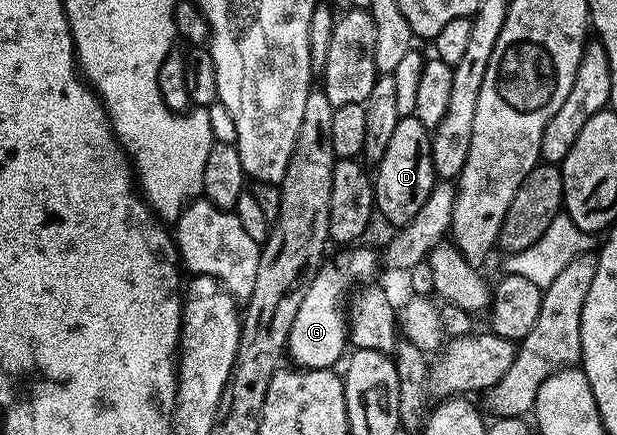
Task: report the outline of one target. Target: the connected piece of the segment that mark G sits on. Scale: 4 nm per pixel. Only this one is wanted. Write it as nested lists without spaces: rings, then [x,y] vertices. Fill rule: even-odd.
[[[355,244],[350,248],[343,248],[335,259],[324,261],[315,279],[309,284],[305,292],[305,300],[301,300],[301,309],[293,319],[293,328],[289,328],[289,340],[285,351],[288,359],[292,358],[296,367],[304,370],[330,370],[338,367],[344,357],[343,349],[348,349],[347,337],[348,319],[345,317],[345,307],[352,293],[351,285],[360,278],[360,283],[372,281],[375,269],[380,269],[381,258],[374,254],[364,244]],[[348,293],[348,294],[347,294]],[[343,354],[343,355],[342,355]]]

